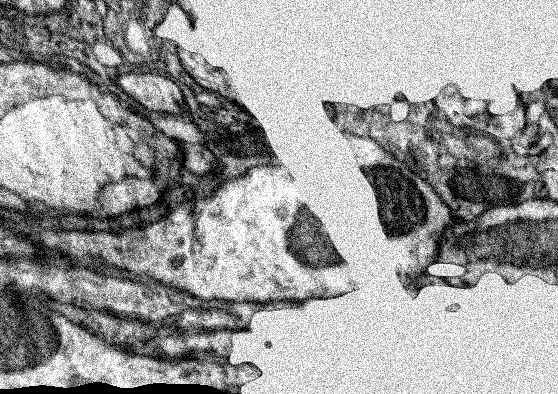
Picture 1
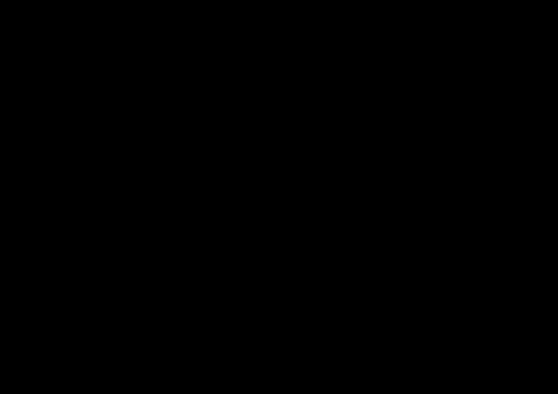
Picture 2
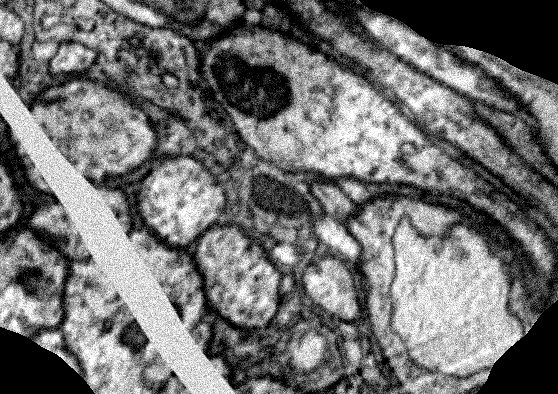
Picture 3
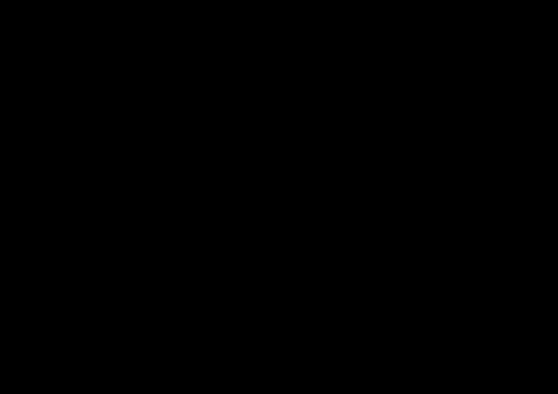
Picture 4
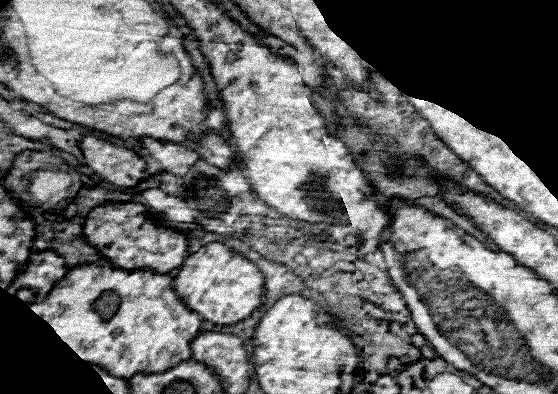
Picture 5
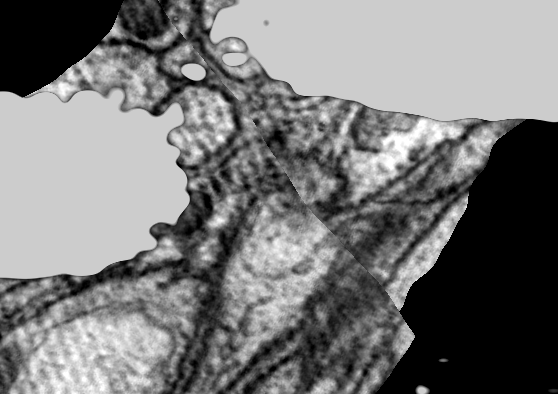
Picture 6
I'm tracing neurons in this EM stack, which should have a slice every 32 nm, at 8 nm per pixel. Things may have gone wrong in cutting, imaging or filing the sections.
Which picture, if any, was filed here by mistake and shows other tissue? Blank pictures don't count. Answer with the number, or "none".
none

